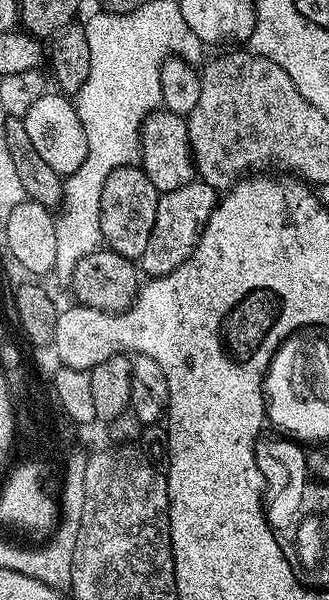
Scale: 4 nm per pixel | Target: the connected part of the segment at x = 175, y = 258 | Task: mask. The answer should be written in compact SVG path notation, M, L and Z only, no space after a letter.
M199 178L186 182L186 186L178 186L178 190L163 193L157 202L154 226L146 252L139 258L139 267L143 271L145 268L147 275L155 278L168 275L188 261L190 254L196 249L196 243L200 241L210 214L216 208L217 199L217 189L206 186L206 182Z

